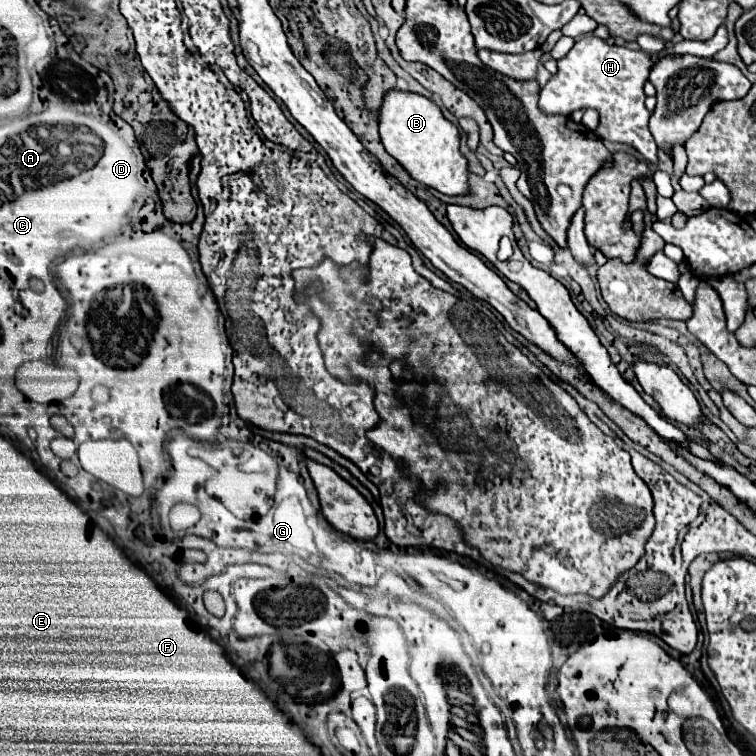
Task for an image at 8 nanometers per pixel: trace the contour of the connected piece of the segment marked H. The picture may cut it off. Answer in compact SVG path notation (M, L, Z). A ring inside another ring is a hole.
M722 25L712 39L700 41L680 41L670 47L666 47L660 55L648 55L644 51L632 51L628 47L610 45L594 35L586 35L574 43L570 53L558 61L558 73L552 75L552 79L546 83L546 87L540 93L540 109L550 115L570 115L576 109L596 109L600 113L600 127L598 135L606 141L616 143L628 143L634 149L640 151L640 155L656 163L656 141L650 135L648 119L650 111L644 107L644 83L648 81L650 69L654 63L664 55L696 55L710 59L714 53L724 49L728 43L726 27Z

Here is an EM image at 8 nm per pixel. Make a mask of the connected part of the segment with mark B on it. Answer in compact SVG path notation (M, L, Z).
M390 91L380 107L380 137L386 151L424 187L444 195L468 195L468 159L460 153L460 131L444 119L436 103L422 95Z

